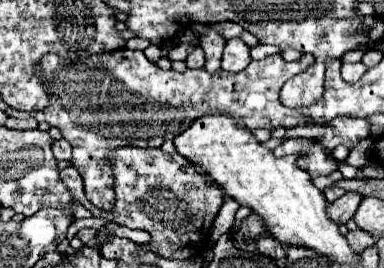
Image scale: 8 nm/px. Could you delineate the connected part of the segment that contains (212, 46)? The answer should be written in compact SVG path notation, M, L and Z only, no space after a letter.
M208 28L208 34L206 36L200 36L202 40L202 50L206 52L206 70L208 72L216 72L220 68L220 60L222 60L222 48L226 44L226 40L214 30L214 28Z

